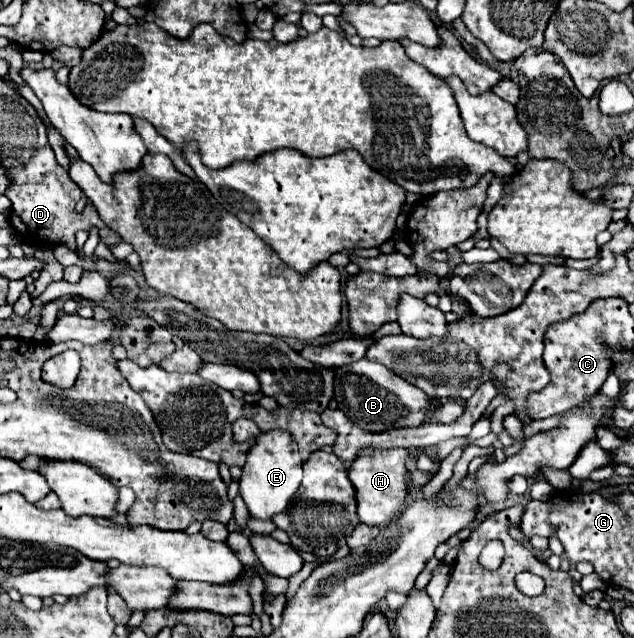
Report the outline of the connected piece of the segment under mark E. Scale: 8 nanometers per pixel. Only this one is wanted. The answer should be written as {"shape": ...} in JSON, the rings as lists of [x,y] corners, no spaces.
{"shape":[[[275,429],[261,433],[247,453],[247,463],[239,479],[239,495],[243,497],[249,515],[255,519],[273,519],[281,513],[301,483],[301,455],[297,443],[287,431]]]}

